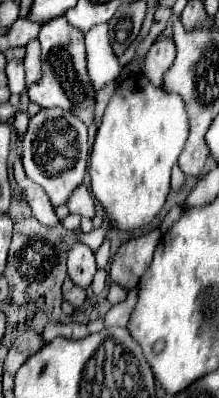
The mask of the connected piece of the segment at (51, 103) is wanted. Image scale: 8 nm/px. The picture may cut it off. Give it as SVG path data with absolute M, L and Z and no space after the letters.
M66 17L50 19L42 25L40 33L42 47L42 77L28 87L28 95L40 107L62 107L68 111L84 111L94 107L94 89L86 71L86 49L84 49L84 33L74 29Z

